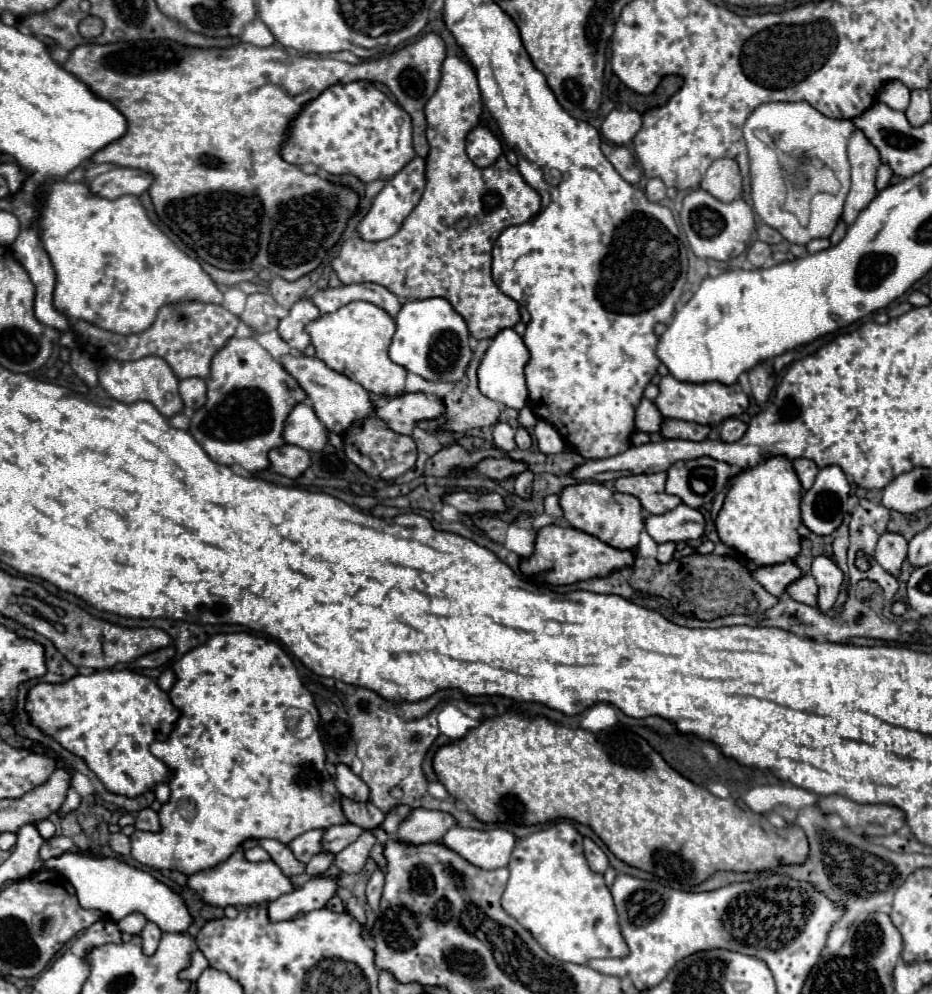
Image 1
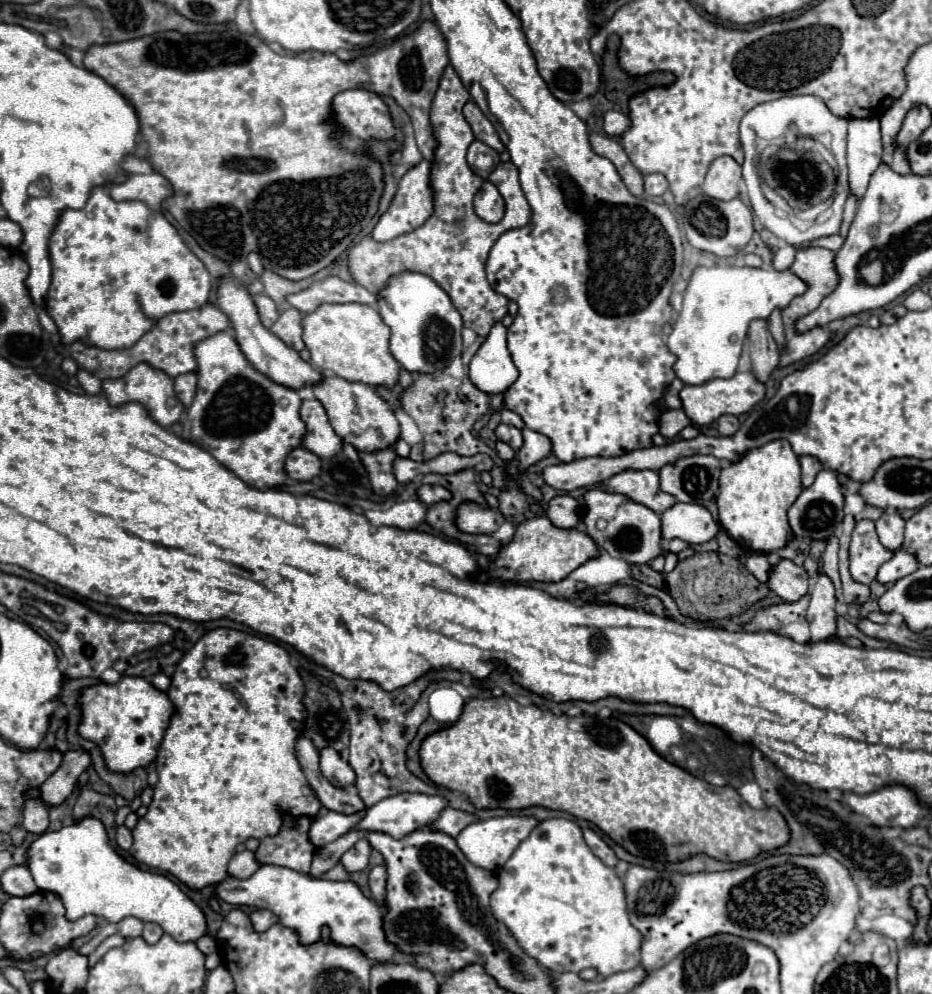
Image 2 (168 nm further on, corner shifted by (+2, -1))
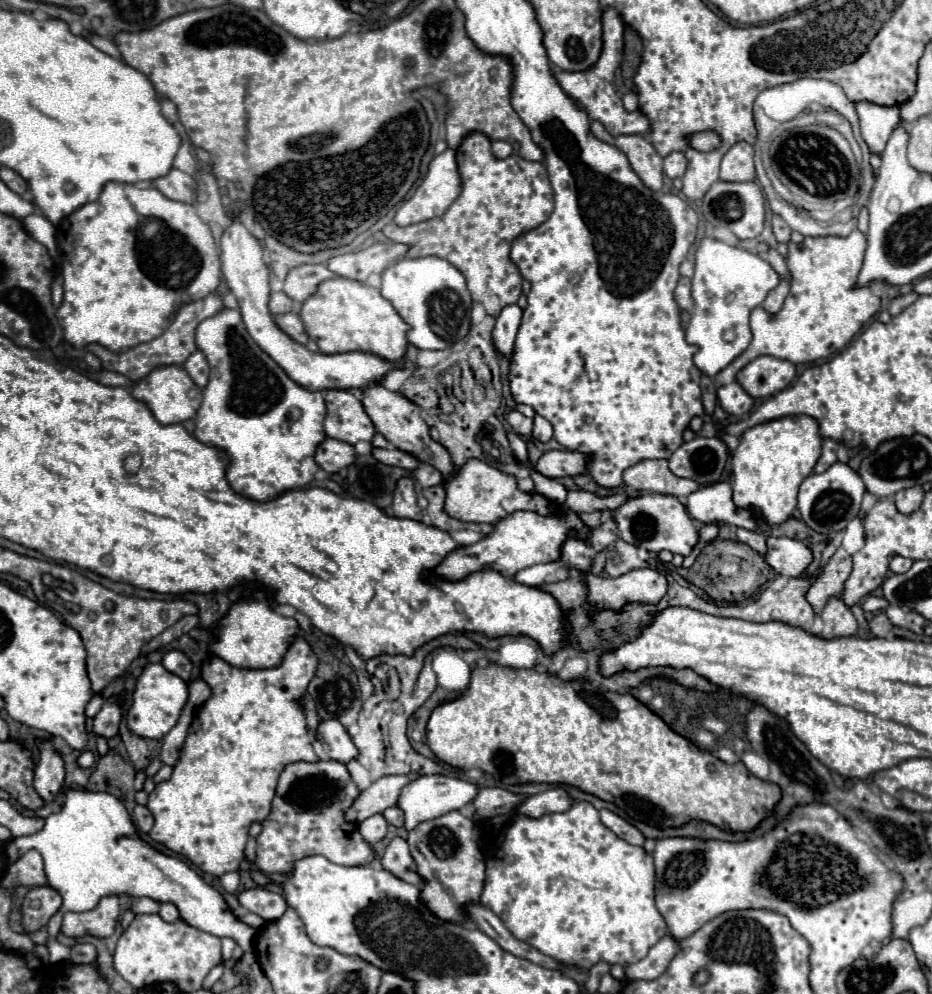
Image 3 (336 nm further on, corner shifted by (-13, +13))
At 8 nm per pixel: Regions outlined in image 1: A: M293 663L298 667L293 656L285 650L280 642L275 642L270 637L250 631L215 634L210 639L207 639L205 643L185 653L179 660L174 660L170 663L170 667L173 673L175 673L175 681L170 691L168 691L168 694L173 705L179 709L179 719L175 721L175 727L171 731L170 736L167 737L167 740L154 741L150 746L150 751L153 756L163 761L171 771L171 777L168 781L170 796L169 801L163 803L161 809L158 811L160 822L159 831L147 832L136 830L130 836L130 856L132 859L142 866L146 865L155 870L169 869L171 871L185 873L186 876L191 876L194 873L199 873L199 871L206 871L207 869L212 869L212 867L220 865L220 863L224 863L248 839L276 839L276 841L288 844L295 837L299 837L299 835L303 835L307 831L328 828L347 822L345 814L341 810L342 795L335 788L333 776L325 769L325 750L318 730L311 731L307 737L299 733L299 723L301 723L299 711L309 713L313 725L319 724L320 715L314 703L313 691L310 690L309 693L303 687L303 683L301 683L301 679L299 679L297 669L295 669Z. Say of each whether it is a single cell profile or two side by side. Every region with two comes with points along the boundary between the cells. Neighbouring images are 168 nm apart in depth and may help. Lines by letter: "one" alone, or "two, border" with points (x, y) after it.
A: one

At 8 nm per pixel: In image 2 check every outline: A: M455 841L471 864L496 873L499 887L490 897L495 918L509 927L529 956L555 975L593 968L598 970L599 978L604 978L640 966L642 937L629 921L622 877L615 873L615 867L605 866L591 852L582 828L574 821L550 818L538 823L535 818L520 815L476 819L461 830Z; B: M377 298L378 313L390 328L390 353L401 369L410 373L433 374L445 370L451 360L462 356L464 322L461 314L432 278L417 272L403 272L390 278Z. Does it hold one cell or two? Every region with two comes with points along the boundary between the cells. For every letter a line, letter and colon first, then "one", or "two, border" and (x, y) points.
A: two, border (538, 823), (516, 848), (495, 872)
B: one

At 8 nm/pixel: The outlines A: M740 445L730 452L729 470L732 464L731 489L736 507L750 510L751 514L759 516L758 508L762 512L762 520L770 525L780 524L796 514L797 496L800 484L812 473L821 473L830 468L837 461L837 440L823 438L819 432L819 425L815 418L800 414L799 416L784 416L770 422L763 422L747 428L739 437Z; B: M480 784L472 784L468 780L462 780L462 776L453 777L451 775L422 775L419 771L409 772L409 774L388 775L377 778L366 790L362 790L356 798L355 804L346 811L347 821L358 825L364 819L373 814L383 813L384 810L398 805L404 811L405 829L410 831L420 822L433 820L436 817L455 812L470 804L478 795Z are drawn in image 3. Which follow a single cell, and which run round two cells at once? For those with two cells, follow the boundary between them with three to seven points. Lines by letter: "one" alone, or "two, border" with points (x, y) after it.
A: two, border (823, 438), (820, 454), (813, 472)
B: two, border (422, 775), (414, 779), (402, 790), (398, 796), (397, 804)

